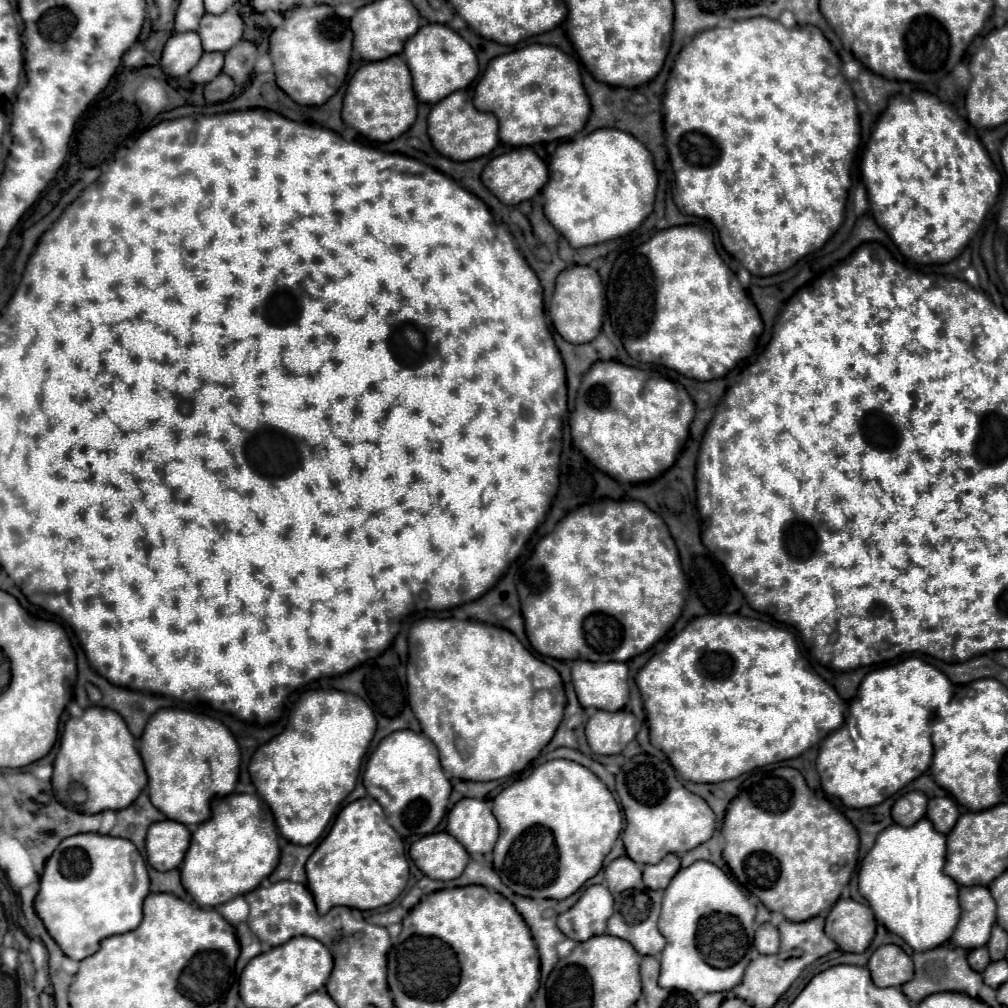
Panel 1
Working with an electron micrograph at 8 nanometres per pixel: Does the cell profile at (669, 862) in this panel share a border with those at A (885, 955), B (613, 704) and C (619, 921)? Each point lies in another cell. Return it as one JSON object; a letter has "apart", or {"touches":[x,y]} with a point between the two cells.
{"A":"apart","B":"apart","C":{"touches":[653,889]}}

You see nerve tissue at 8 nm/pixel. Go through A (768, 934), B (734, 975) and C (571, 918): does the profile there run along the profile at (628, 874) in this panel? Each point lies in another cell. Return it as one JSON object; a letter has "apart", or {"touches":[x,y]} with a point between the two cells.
{"A":"apart","B":"apart","C":{"touches":[608,889]}}

